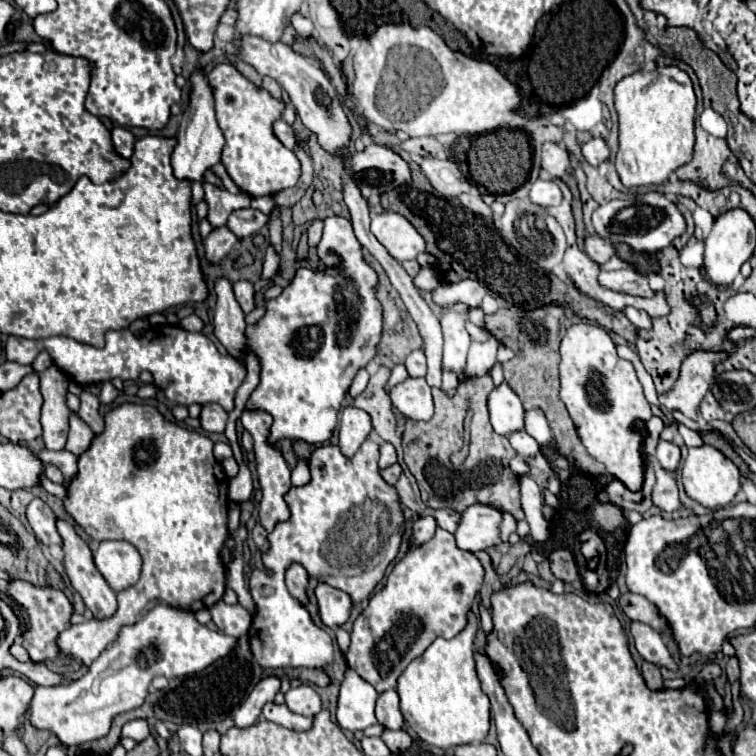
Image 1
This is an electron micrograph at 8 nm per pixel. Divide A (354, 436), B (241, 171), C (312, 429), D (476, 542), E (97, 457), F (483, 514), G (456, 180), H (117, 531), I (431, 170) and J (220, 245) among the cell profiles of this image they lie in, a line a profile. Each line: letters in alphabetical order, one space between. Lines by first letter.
A
B
C
D F
E H
G I
J

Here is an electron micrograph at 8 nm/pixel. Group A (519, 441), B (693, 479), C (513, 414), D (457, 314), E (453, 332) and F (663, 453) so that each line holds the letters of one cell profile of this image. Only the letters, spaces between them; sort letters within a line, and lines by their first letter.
A
B
C
D E
F

